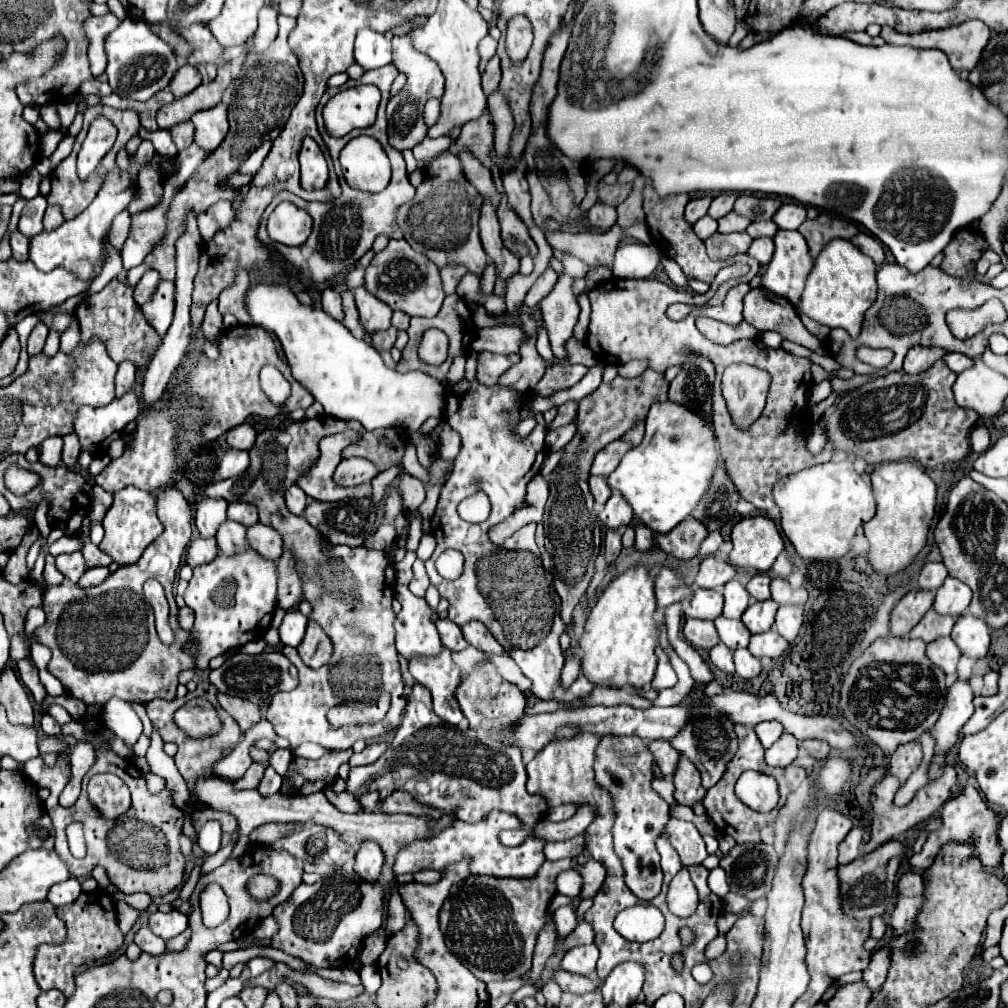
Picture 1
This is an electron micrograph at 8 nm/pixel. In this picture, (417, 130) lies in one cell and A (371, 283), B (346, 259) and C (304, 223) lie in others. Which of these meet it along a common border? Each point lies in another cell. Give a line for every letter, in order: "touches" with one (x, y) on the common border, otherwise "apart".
A: apart
B: touches (387, 129)
C: apart

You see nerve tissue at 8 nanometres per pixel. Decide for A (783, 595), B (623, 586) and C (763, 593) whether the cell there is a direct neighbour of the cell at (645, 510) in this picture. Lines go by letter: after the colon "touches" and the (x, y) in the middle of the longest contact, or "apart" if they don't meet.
A: apart
B: apart
C: apart

